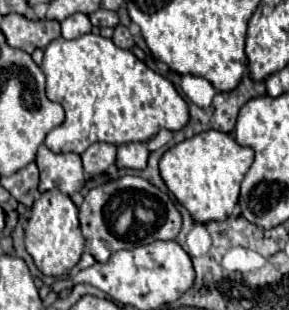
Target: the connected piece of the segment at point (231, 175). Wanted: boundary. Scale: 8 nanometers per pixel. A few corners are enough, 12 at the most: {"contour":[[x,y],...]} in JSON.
{"contour":[[203,131],[167,149],[161,177],[199,223],[237,205],[253,151]]}

